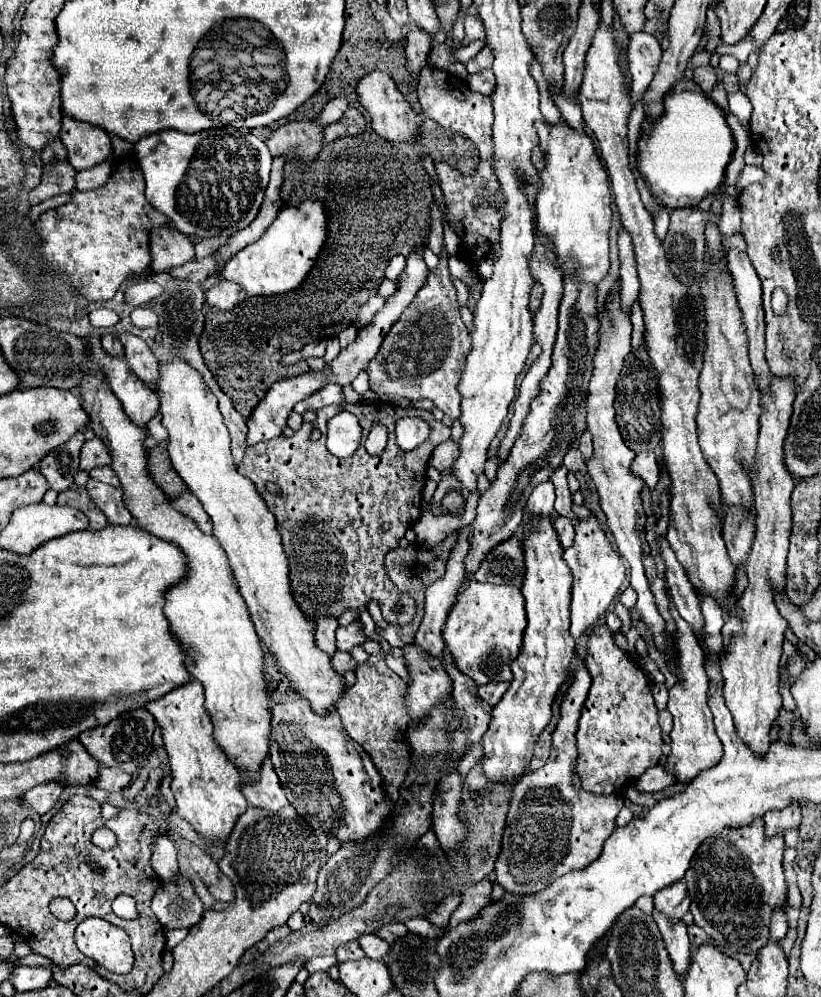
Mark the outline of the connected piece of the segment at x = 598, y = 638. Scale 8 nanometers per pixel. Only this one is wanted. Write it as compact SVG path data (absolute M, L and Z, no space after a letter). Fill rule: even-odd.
M596 624L588 638L586 666L592 674L592 688L578 720L576 774L586 792L622 794L628 782L633 783L644 770L656 766L662 756L658 708L654 706L648 674L614 644L612 630L606 624Z

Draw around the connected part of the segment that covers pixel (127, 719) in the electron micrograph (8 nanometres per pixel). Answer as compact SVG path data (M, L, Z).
M140 708L140 710L128 710L120 714L120 718L114 718L112 722L104 726L96 726L92 730L86 730L84 734L78 734L78 740L84 744L88 754L96 758L102 766L118 768L118 770L134 774L142 766L146 756L154 750L152 746L154 730L156 730L156 722L152 714L146 708Z

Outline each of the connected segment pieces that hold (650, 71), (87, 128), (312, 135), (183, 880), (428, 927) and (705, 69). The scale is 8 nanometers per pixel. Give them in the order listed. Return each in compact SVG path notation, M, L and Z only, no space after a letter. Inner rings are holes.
M640 32L630 36L628 62L630 62L630 74L632 74L632 86L630 86L632 108L642 98L650 80L654 78L660 64L660 56L662 56L662 48L652 34Z
M66 114L62 116L62 128L60 128L60 140L64 144L64 148L68 150L68 162L76 168L76 170L86 170L92 168L100 162L104 162L110 156L110 138L108 134L98 128L92 126L88 122L80 122L76 118L68 118Z
M310 120L286 122L278 126L278 130L270 136L266 144L272 156L280 156L282 152L294 148L294 158L300 158L306 164L310 164L322 148L322 130L322 126Z
M176 874L172 880L160 880L150 908L164 928L192 928L204 914L202 900L194 892L192 880L184 874Z
M416 916L416 918L410 918L410 920L406 920L404 922L406 924L406 928L410 930L410 932L414 932L414 934L420 934L420 936L428 936L428 938L440 938L444 932L440 932L440 928L438 926L432 926L432 924L428 924L426 922L426 918L420 918L420 916Z
M700 66L700 68L694 68L694 80L708 94L716 86L718 74L716 74L716 70L712 66Z

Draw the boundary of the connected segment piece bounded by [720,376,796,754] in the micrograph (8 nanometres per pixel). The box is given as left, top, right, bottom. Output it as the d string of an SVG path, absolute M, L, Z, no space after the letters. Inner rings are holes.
M776 378L768 386L768 394L760 392L760 434L756 448L756 470L752 470L752 486L754 486L754 504L758 510L756 518L756 536L752 540L746 574L748 586L738 600L738 610L744 614L744 620L732 616L724 622L722 640L724 654L720 656L720 668L724 676L724 698L726 706L734 718L736 734L744 740L754 754L768 752L770 746L770 728L778 718L782 708L782 696L778 692L778 662L782 654L784 632L788 622L780 616L774 592L784 590L786 586L786 554L788 554L788 538L792 526L790 512L790 494L794 488L794 478L788 474L784 466L784 438L788 432L794 394L792 378Z

